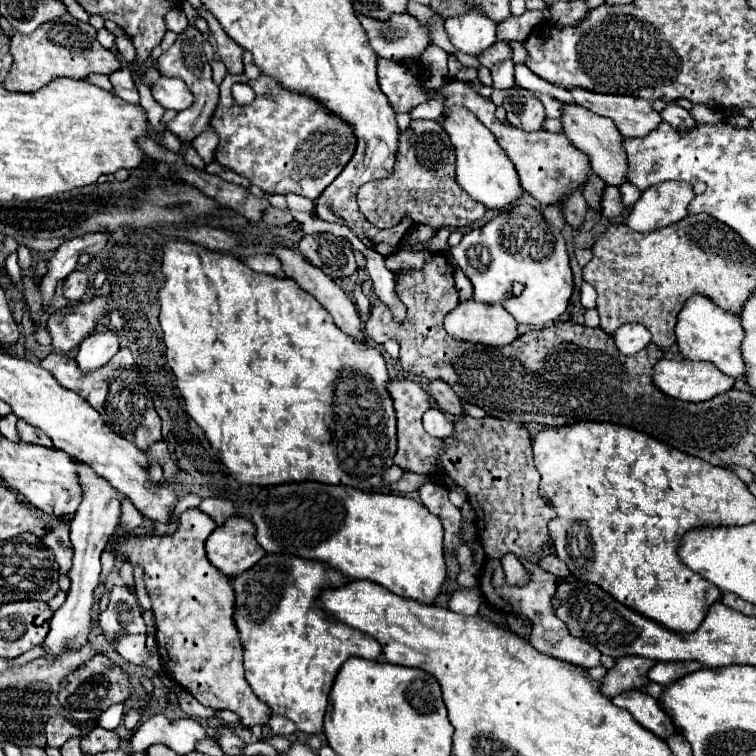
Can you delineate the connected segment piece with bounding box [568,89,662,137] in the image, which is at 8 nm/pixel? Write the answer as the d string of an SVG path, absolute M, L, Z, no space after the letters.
M568 89L582 107L610 117L622 137L646 137L662 119L646 99L630 95L604 95L586 89Z

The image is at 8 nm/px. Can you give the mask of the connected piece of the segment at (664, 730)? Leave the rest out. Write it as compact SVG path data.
M626 691L626 693L616 695L612 699L612 703L628 709L642 727L650 729L652 733L656 733L662 739L668 739L676 731L670 717L666 717L666 713L662 713L662 707L658 705L658 701L648 693Z

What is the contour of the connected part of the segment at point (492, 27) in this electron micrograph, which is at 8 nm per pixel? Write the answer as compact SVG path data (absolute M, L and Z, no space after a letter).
M470 11L462 17L450 17L444 27L452 45L468 55L480 55L496 43L496 23L478 11Z

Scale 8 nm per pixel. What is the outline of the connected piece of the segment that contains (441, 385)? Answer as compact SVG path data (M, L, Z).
M430 381L428 387L430 387L430 395L436 401L436 405L440 407L440 411L452 413L452 415L464 413L462 405L460 405L460 399L450 389L450 385L446 385L446 381Z

